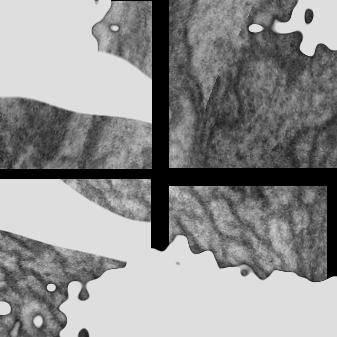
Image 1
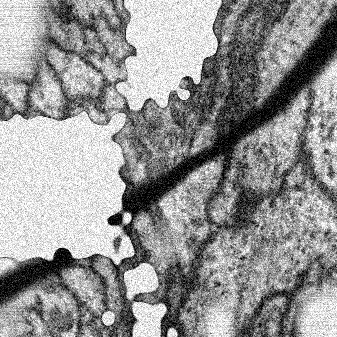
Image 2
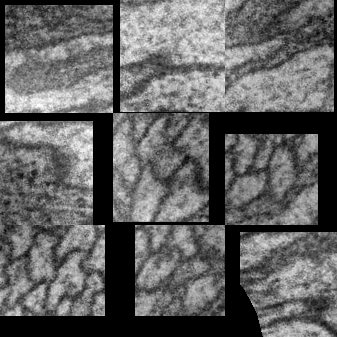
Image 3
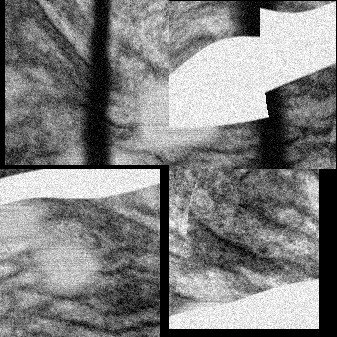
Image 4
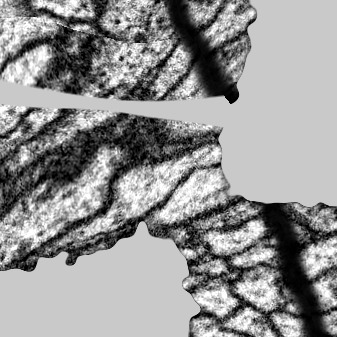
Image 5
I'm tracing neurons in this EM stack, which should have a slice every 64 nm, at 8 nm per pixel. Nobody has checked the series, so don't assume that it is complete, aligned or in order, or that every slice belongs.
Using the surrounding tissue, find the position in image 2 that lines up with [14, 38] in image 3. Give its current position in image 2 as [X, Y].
[188, 116]

